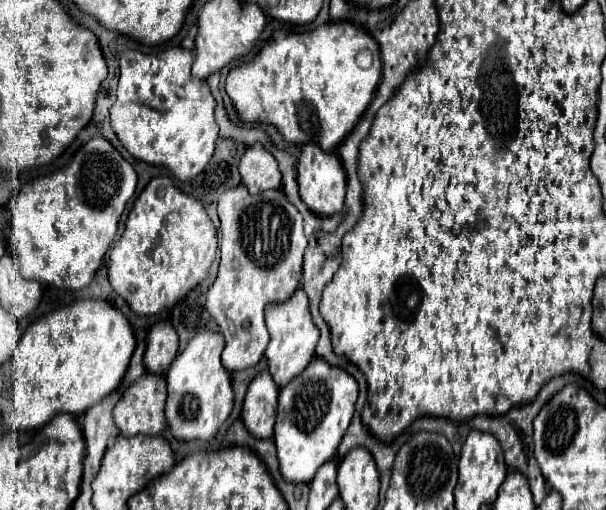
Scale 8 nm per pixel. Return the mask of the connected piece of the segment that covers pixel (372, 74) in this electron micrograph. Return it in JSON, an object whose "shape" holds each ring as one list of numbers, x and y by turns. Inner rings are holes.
{"shape":[[329,22,315,28,313,32,301,34,286,33,281,30,275,32,253,60,229,72,225,90,233,100,233,106,241,122,273,124,281,132,285,142,297,144,299,138,305,142,317,142,321,144,321,150,333,152,355,128,355,124,361,120,363,112,371,104,379,78,381,78,379,44,363,28,351,22],[361,50,371,50,373,54,373,64,369,68,361,68,355,60]]}

